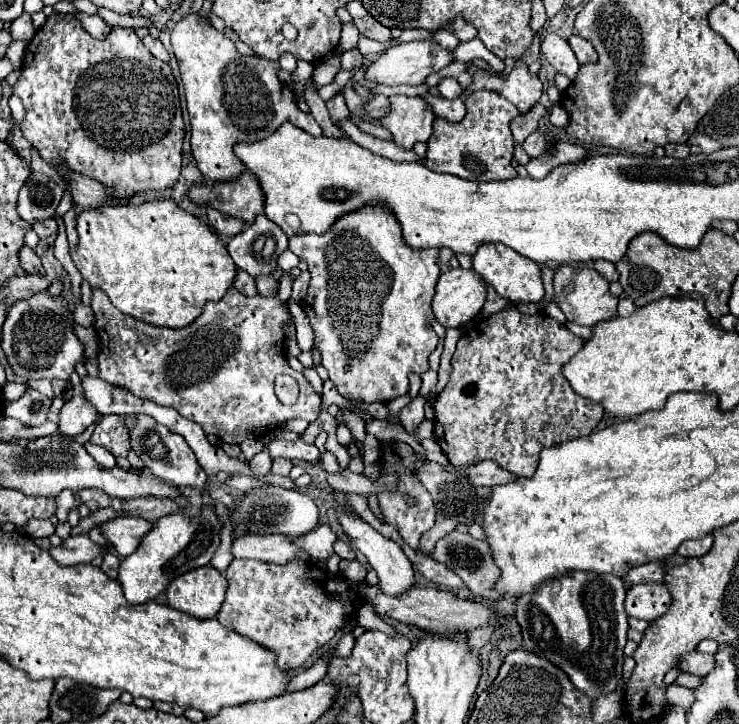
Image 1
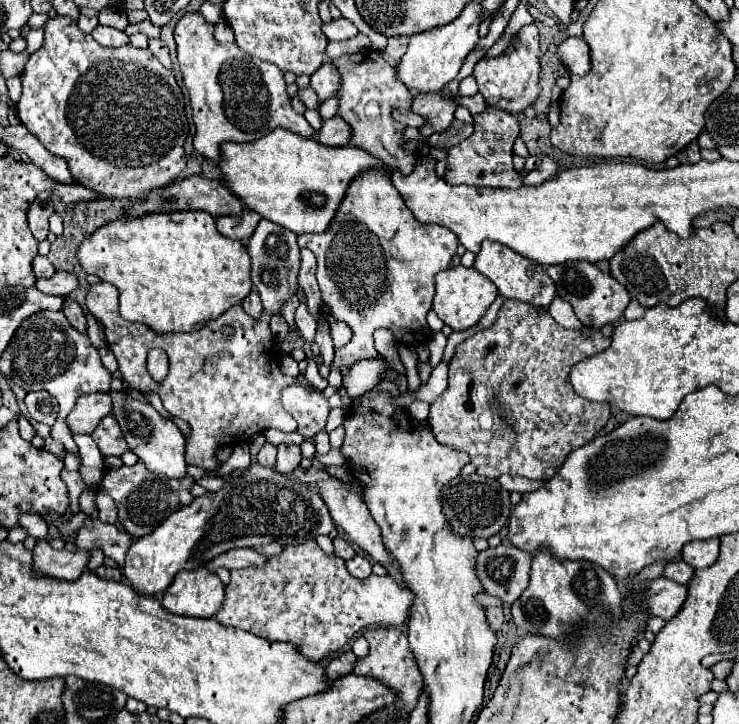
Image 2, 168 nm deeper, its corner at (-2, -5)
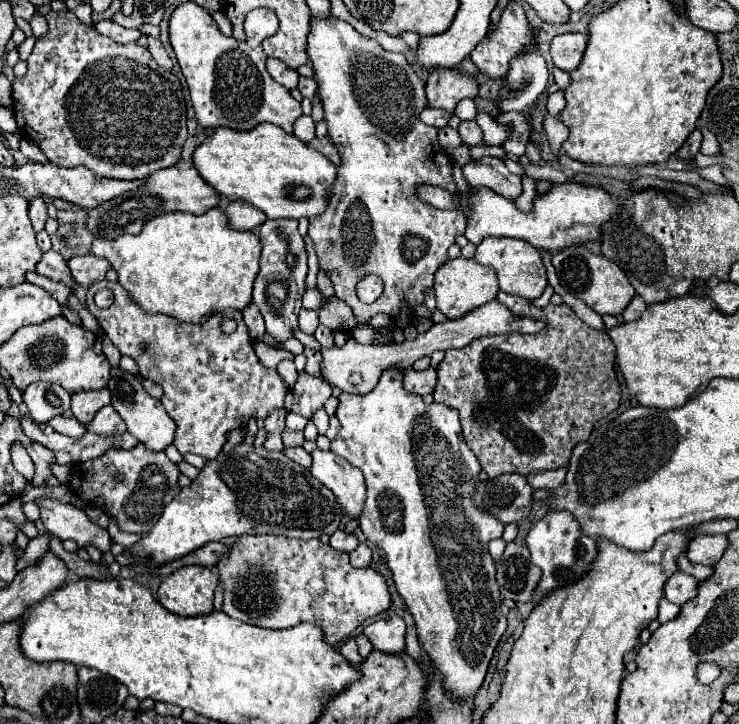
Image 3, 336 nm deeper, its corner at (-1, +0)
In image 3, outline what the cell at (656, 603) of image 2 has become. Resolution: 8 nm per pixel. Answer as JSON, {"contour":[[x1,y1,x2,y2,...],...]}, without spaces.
{"contour":[[675,572,669,580,667,580,667,584,665,584,665,600,669,600,669,602,673,602,673,604,685,604,687,600,691,600,697,592,697,580,693,578,693,576,689,576,689,574,685,574,685,572]]}

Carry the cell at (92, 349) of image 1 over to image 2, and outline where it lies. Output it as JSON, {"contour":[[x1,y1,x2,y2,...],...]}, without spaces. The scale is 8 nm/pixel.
{"contour":[[64,301,62,305,62,313,66,315,66,319,70,321,70,325,80,331,80,333,86,333,86,317,84,317,84,311,82,307,76,303,76,301]]}

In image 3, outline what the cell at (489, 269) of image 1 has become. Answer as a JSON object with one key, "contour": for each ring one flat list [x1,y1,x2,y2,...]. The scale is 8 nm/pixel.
{"contour":[[489,236,477,246,473,260,483,264,483,266,493,268,497,272,499,288,507,294,535,300,547,288,547,274,545,274,545,264,541,260,541,254,527,242,521,242,515,238,493,238,493,236]]}

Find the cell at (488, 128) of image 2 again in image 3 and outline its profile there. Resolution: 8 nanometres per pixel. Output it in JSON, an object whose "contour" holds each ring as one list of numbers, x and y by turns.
{"contour":[[487,156,481,160,473,160,463,166,463,176,469,182,469,186,487,186,489,190,515,200,523,188,521,188,521,176,511,174,503,160]]}

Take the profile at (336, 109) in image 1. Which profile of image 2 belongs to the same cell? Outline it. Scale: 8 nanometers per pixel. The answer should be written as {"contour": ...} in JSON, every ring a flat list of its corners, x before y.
{"contour":[[338,115,332,119,326,119,318,133,318,143,328,145,328,147,346,147,350,143,348,125]]}

